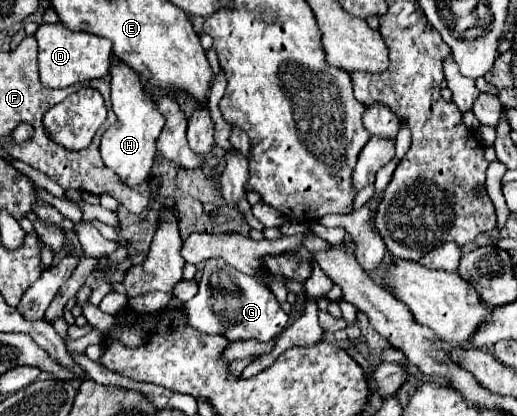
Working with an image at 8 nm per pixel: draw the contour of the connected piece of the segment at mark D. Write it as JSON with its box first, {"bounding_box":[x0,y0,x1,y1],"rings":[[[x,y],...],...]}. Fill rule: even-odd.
{"bounding_box":[35,23,113,89],"rings":[[[43,23],[43,25],[39,25],[39,29],[35,31],[35,39],[37,39],[37,45],[39,45],[41,83],[45,87],[63,89],[63,87],[79,83],[79,81],[105,77],[109,73],[111,47],[113,47],[113,43],[109,39],[91,35],[91,33],[71,31],[63,23],[55,23],[55,25]]]}

